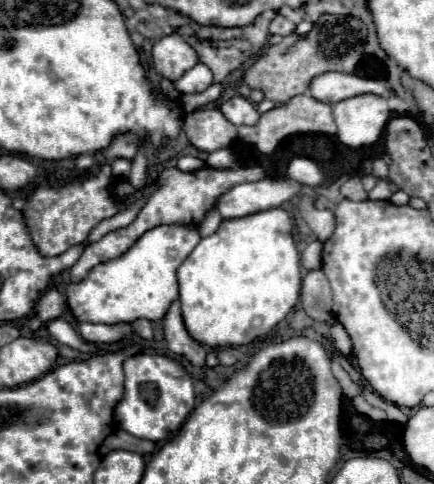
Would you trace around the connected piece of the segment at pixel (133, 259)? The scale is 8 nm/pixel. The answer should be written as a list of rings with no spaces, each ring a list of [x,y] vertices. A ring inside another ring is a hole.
[[[162,224],[144,232],[122,256],[94,266],[82,282],[70,282],[66,286],[66,300],[74,322],[120,324],[138,318],[158,322],[178,298],[176,270],[198,240],[200,234],[192,224]]]

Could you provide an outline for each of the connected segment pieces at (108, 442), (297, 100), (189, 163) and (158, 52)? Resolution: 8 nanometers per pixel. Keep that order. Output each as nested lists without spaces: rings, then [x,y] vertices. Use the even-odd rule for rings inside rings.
[[[118,430],[114,432],[112,436],[108,436],[100,448],[102,456],[112,452],[112,450],[130,450],[130,452],[136,452],[136,454],[142,454],[142,456],[148,456],[152,454],[156,448],[154,442],[150,440],[142,440],[142,438],[136,438],[136,436],[130,436],[128,432],[124,430]]]
[[[300,94],[294,96],[288,104],[276,106],[270,112],[262,114],[262,118],[258,120],[258,124],[254,126],[240,126],[238,128],[238,136],[240,140],[256,146],[262,154],[272,154],[276,144],[280,140],[284,140],[286,136],[292,134],[306,134],[306,132],[322,132],[322,134],[336,134],[336,124],[332,118],[332,106],[326,102],[318,102],[316,98],[308,96],[308,94]]]
[[[182,156],[182,158],[178,160],[178,170],[183,172],[194,172],[204,166],[205,162],[202,162],[200,158],[194,158],[194,156]]]
[[[170,34],[154,42],[152,60],[154,60],[156,72],[162,78],[174,82],[178,80],[178,76],[182,76],[186,70],[190,70],[198,62],[198,56],[194,48],[182,36]]]

